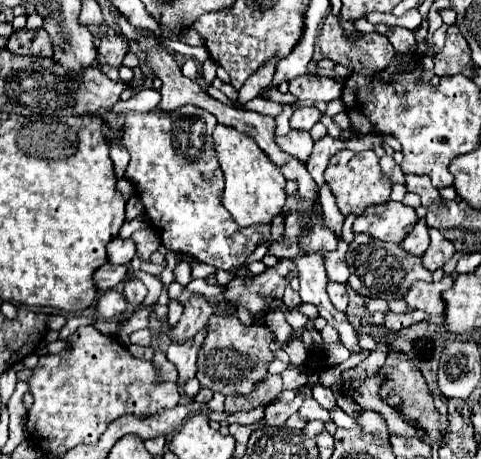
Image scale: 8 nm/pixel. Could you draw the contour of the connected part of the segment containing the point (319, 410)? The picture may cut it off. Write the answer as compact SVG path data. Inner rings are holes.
M306 397L304 399L304 403L302 403L302 407L300 407L300 411L298 411L302 417L306 417L306 419L320 419L320 421L330 421L330 415L328 415L328 411L324 409L324 407L320 407L314 399L310 399L310 397Z

